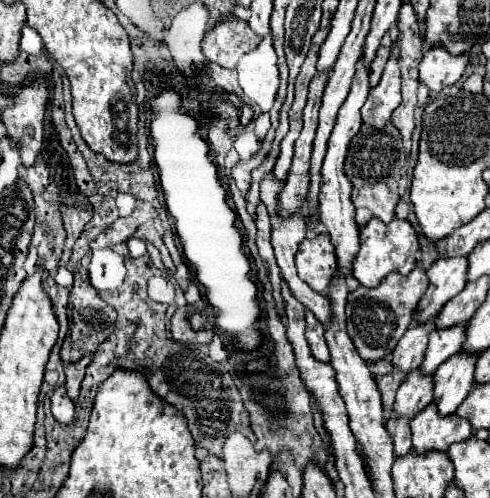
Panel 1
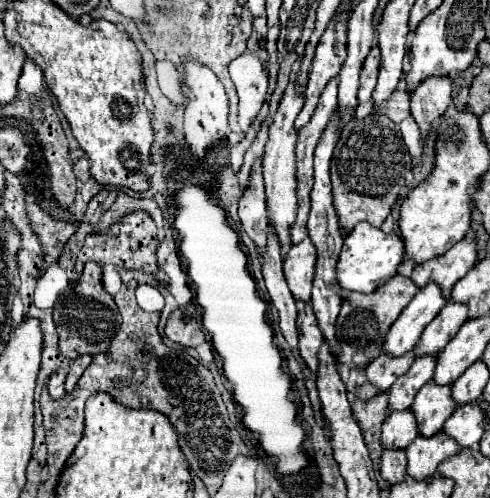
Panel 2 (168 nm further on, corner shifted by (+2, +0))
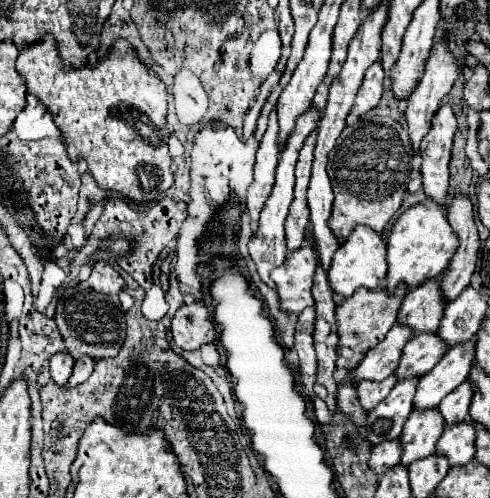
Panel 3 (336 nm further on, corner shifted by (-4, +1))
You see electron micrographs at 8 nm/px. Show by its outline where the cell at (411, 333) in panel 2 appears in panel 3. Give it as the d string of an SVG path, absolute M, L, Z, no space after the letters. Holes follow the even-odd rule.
M394 324L394 328L390 328L386 338L364 356L362 364L358 364L358 368L354 368L354 372L352 372L354 382L384 380L386 376L390 376L398 368L402 350L412 336L414 336L412 326Z

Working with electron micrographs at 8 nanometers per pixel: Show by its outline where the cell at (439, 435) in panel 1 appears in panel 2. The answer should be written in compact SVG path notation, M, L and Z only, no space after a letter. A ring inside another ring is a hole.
M442 431L436 433L434 437L418 435L406 447L406 459L408 459L406 473L416 481L426 481L436 473L436 469L442 461L456 455L458 451L460 451L460 447L456 445L456 441L452 441Z

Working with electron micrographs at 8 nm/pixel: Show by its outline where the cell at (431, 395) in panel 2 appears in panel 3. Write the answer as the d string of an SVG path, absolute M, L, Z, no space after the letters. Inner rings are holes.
M414 408L400 434L402 448L404 448L400 464L410 466L414 460L434 454L436 442L444 432L444 426L446 424L438 408L426 408L426 410Z

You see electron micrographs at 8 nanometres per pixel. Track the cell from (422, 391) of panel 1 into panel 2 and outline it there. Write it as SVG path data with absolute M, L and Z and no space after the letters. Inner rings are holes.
M410 409L394 411L382 425L380 445L384 449L406 449L416 437L418 437L418 429L412 411Z

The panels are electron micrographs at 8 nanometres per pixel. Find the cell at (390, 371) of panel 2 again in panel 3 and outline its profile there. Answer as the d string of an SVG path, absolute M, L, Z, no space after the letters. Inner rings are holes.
M394 374L388 376L386 380L382 380L382 382L372 382L372 380L360 382L360 384L358 384L358 398L360 398L360 404L362 404L366 410L374 408L378 402L382 402L382 400L390 394L390 390L394 388L396 382L398 382L398 380L396 380Z

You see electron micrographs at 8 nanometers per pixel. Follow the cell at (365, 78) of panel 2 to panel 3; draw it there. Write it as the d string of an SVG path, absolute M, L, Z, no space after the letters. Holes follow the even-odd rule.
M376 60L366 76L364 76L364 82L358 90L358 100L354 102L354 108L352 108L352 114L356 116L364 116L366 112L370 112L374 106L378 106L380 102L380 96L382 96L382 80L384 80L384 70L382 70L382 62Z

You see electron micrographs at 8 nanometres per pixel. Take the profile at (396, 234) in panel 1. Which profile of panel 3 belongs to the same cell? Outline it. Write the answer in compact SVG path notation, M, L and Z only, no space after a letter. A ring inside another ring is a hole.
M358 226L354 228L352 236L348 236L346 242L336 250L332 258L332 266L328 270L328 282L330 288L342 296L350 296L356 288L364 286L368 290L380 290L386 286L386 274L388 274L388 264L386 264L386 242L382 234L374 232L372 228Z

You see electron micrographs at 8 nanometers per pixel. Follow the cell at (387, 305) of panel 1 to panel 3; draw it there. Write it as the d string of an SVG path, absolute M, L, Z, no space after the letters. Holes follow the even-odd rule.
M404 282L398 284L394 294L388 294L386 288L374 290L374 292L366 290L366 288L358 288L350 298L346 298L336 308L336 326L338 326L338 338L340 338L338 360L336 360L338 368L354 370L362 362L362 356L366 356L366 352L370 348L374 348L374 344L384 340L386 332L392 328L392 324L398 318L398 310L402 306L406 292L408 292L408 288Z

